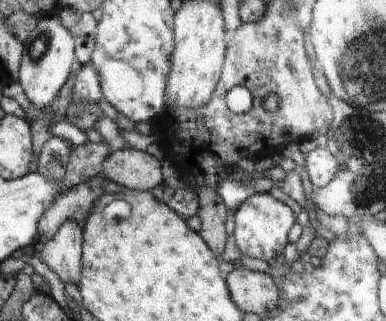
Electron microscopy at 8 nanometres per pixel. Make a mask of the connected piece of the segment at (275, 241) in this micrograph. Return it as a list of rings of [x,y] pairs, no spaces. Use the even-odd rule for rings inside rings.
[[[271,192],[253,194],[245,199],[235,212],[234,237],[237,247],[243,255],[268,261],[281,255],[288,243],[288,233],[296,222],[296,214],[282,200],[278,200]]]

